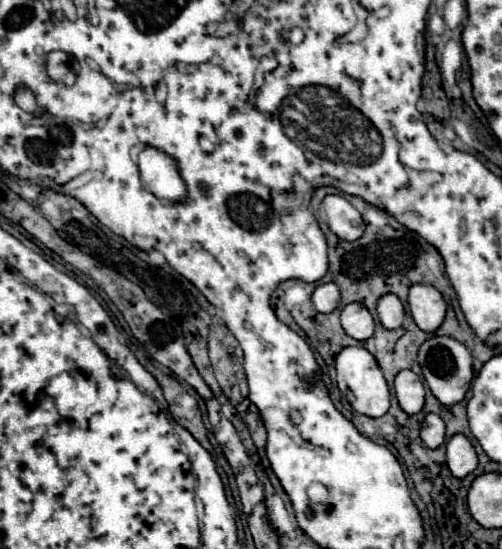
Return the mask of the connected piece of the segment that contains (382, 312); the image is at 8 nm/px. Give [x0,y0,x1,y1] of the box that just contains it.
[377,294,405,330]

